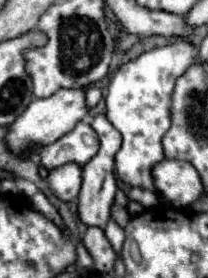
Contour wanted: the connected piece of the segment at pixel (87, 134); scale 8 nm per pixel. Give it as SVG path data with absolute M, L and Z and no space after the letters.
M78 122L72 132L48 146L34 146L34 154L46 170L58 168L66 162L76 162L84 166L98 152L98 136L88 122Z

